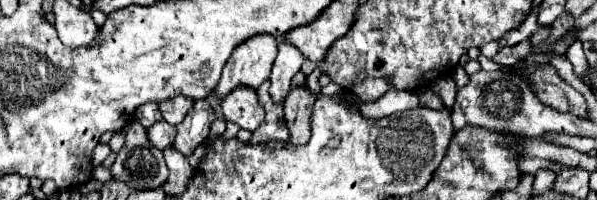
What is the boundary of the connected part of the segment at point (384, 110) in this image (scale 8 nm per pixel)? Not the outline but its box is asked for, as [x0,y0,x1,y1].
[358,91,420,117]

